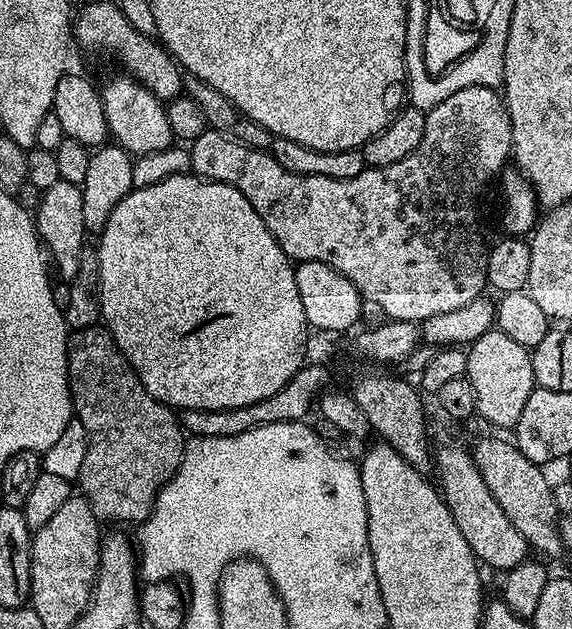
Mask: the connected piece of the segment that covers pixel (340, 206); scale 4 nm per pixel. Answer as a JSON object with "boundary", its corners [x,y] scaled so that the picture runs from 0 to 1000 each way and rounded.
{"boundary":[[[818,137],[811,143],[797,143],[797,149],[776,156],[776,162],[750,173],[745,178],[741,219],[734,226],[734,232],[727,232],[727,238],[720,238],[720,245],[713,245],[713,251],[699,251],[699,258],[685,258],[685,264],[640,266],[629,277],[622,277],[622,283],[566,283],[565,280],[526,280],[500,273],[497,264],[490,264],[490,258],[483,258],[483,251],[474,248],[470,240],[437,235],[432,229],[420,227],[418,223],[404,223],[400,216],[372,207],[350,213],[350,219],[343,219],[330,231],[332,266],[337,278],[350,280],[355,286],[376,286],[420,302],[420,308],[427,308],[427,315],[434,315],[434,321],[441,321],[441,334],[448,334],[448,340],[455,340],[462,359],[469,359],[469,366],[479,374],[483,385],[509,415],[566,417],[573,423],[580,423],[580,429],[601,436],[601,442],[608,442],[608,448],[615,448],[615,455],[622,455],[622,461],[633,469],[635,477],[671,486],[671,499],[680,507],[726,512],[747,509],[762,499],[783,499],[783,493],[804,493],[804,486],[818,486],[818,480],[837,475],[844,469],[843,458],[851,456],[850,402],[853,388],[843,383],[843,362],[836,358],[836,305],[846,304],[862,286],[865,291],[876,281],[893,253],[897,234],[895,194],[879,154],[865,141],[846,137]]]}

